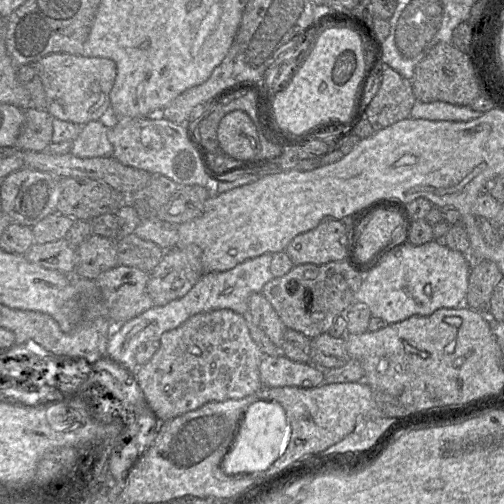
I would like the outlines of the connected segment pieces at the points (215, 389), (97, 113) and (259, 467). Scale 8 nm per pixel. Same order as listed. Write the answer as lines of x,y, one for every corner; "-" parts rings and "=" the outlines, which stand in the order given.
228,309
204,312
194,315
178,328
168,331
161,336
159,349
145,365
138,368
136,374
136,381
146,399
147,404
154,412
156,417
159,419
159,421
169,421
186,412
196,410
209,402
241,399
255,393
261,388
260,364
263,359
263,356
264,355
250,336
247,316
239,315
=
53,53
38,60
34,66
45,90
47,111
53,118
79,125
96,120
112,123
116,120
110,111
110,91
117,74
114,61
107,58
=
257,401
244,414
234,444
221,462
227,475
260,473
269,468
286,451
291,427
284,408
277,401

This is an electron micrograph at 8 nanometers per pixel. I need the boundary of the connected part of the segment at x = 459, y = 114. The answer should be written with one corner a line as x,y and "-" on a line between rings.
443,101
414,103
410,112
413,119
431,121
469,121
481,117
486,112
478,112
470,106
460,106

